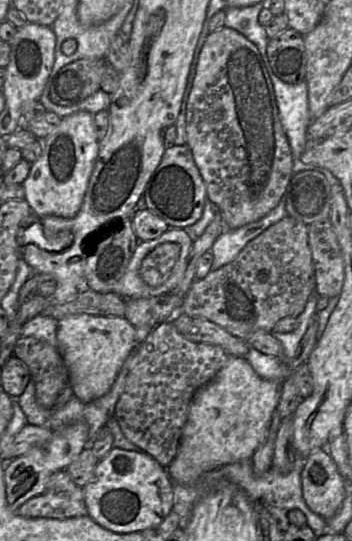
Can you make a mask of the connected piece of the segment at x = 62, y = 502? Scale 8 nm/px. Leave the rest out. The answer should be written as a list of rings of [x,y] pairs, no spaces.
[[[60,470],[51,475],[43,493],[25,502],[16,513],[26,518],[69,519],[87,515],[83,489],[77,486],[66,470]]]

